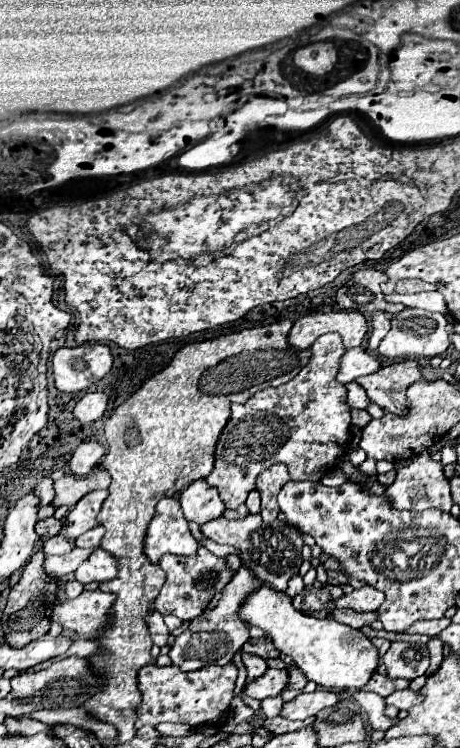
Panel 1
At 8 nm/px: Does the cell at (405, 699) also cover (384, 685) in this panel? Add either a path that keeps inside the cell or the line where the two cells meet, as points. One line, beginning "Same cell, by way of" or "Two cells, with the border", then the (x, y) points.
Two cells, with the border (385, 698), (389, 697), (389, 695), (392, 695), (394, 692), (397, 692), (398, 690), (409, 688)

